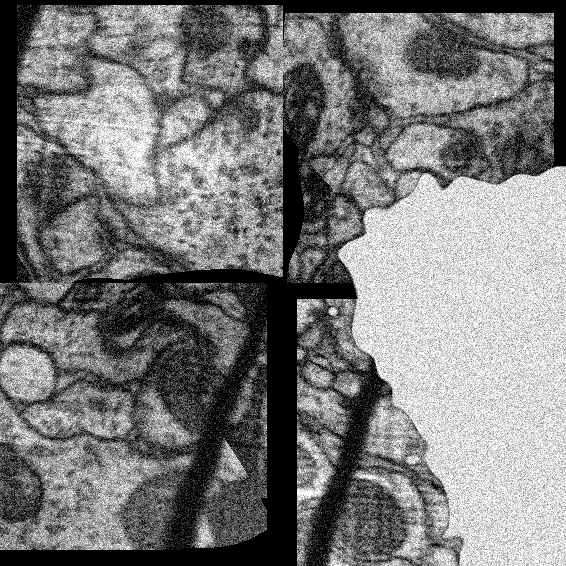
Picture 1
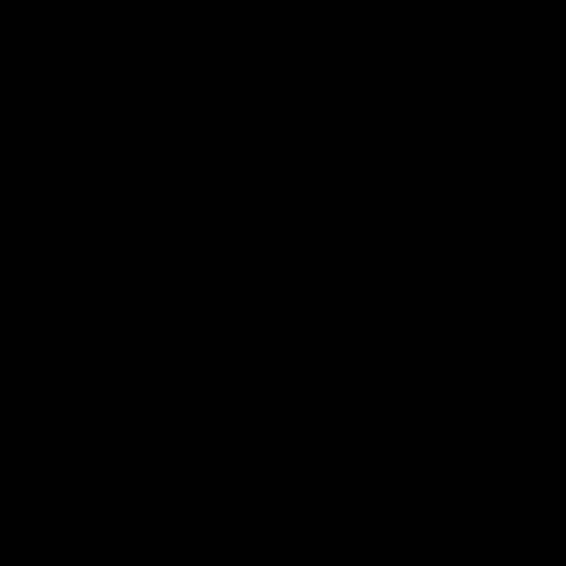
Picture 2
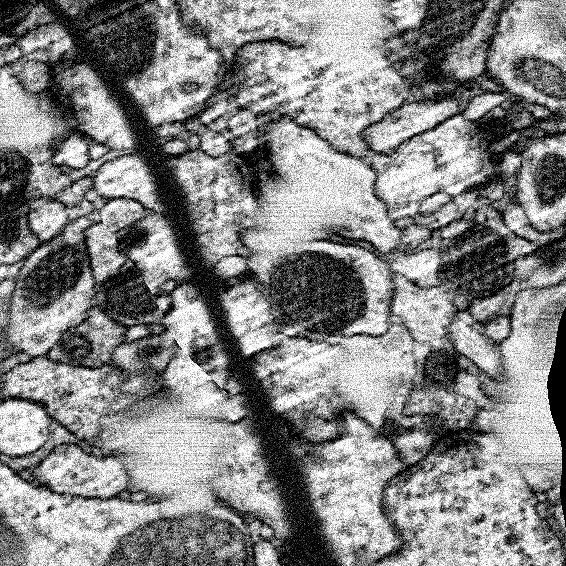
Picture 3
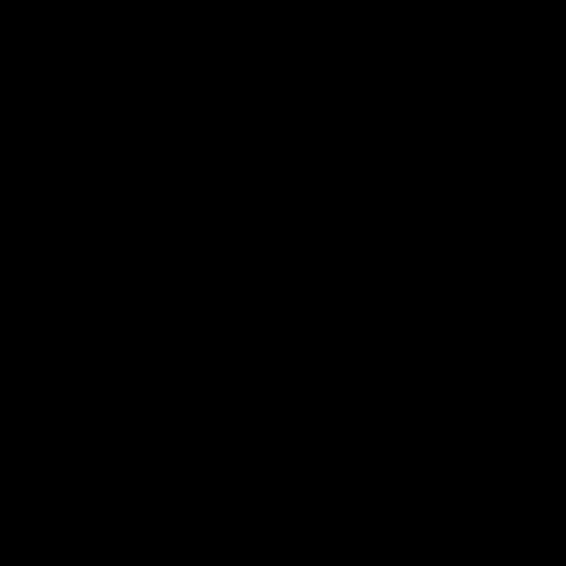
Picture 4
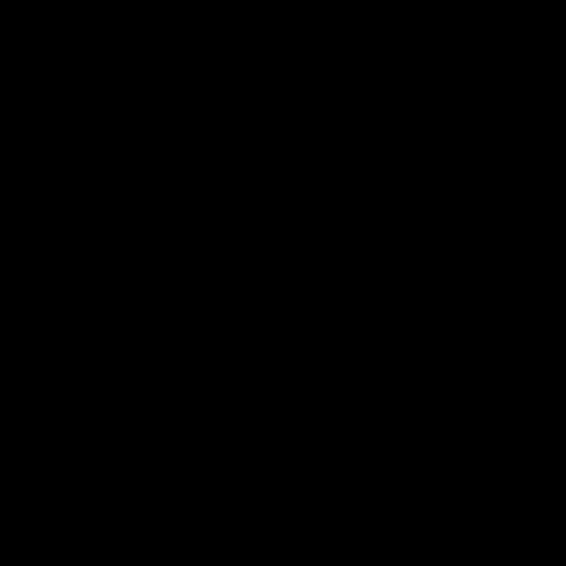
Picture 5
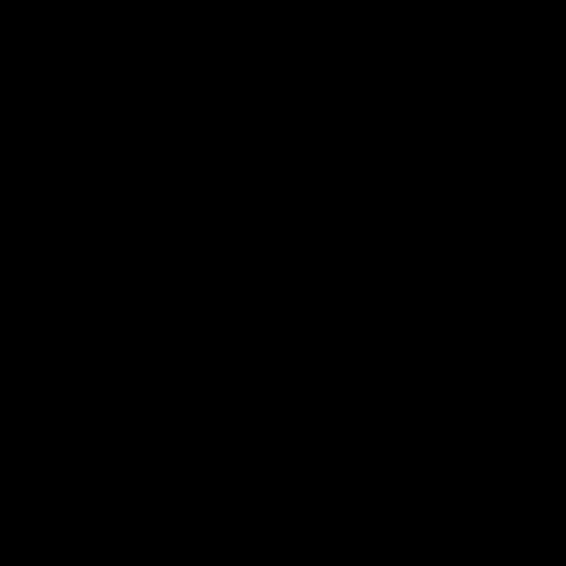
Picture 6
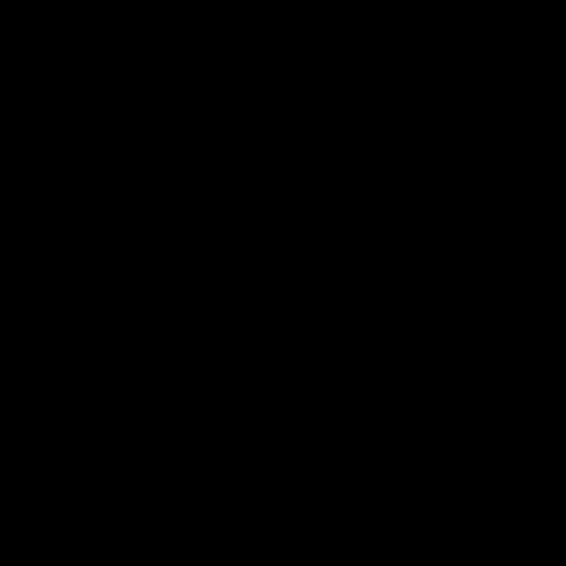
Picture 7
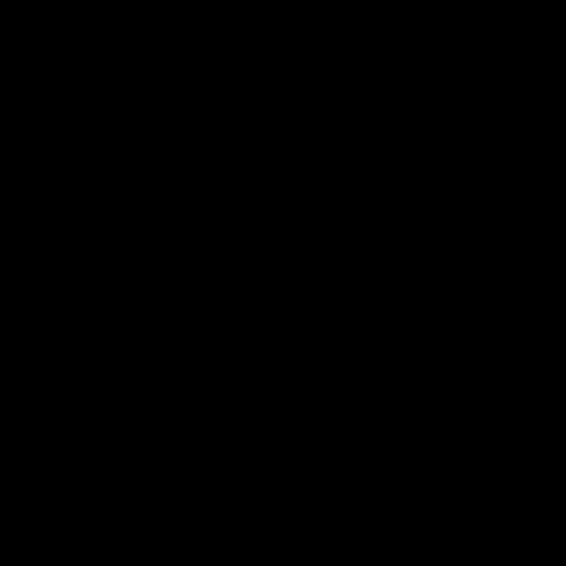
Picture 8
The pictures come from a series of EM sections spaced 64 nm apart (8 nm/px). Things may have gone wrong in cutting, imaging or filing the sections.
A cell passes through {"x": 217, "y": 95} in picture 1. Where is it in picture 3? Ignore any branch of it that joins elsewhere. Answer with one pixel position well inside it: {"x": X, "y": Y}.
{"x": 340, "y": 484}

